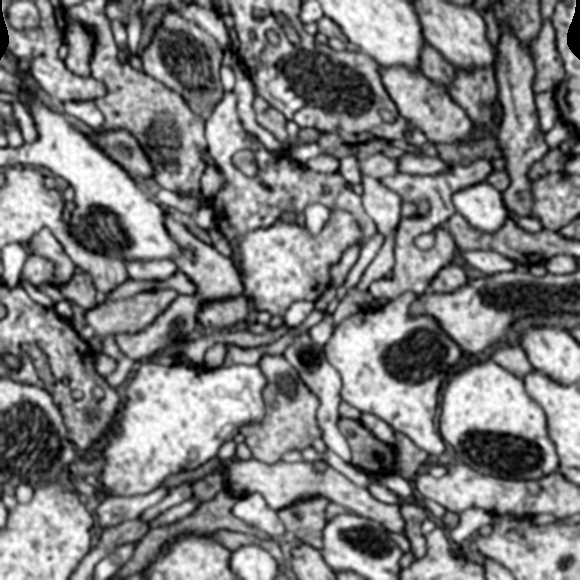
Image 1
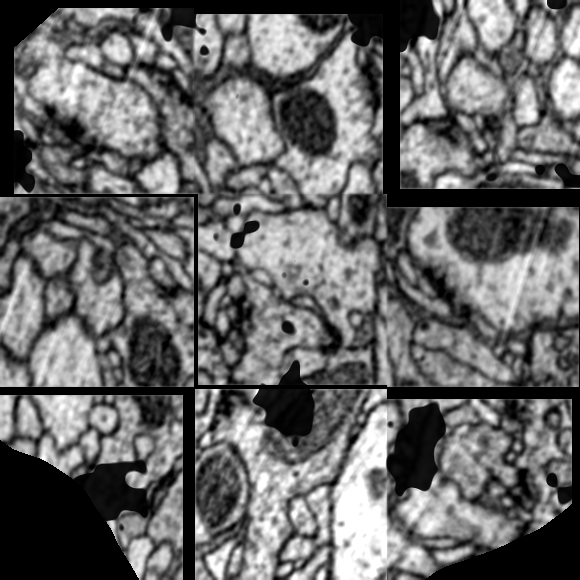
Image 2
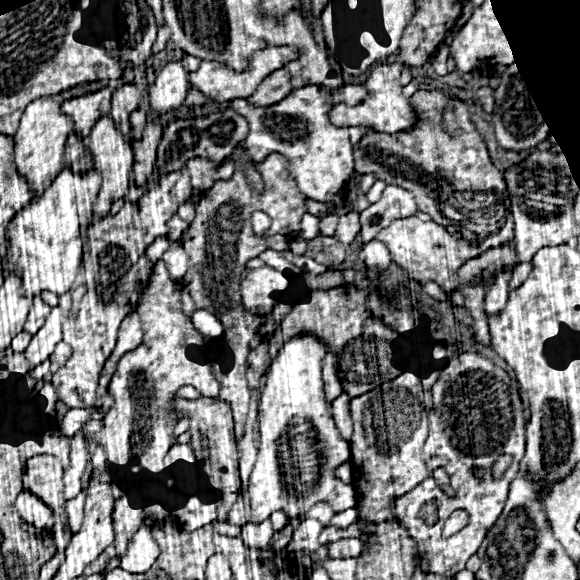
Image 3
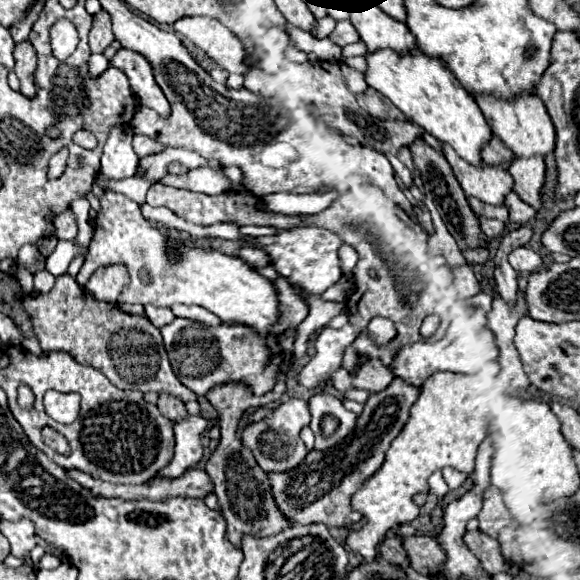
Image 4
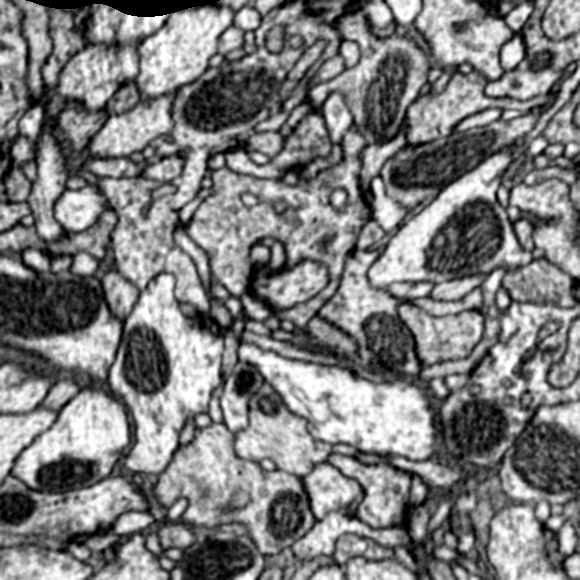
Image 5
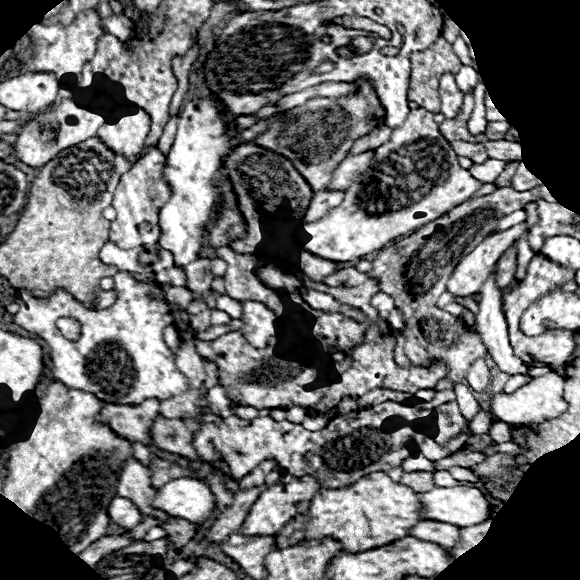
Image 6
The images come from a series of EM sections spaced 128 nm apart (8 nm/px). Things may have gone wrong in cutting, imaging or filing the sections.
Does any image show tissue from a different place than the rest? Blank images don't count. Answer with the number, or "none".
none

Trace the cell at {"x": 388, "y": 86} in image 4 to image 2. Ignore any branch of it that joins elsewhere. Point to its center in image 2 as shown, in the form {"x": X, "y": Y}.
{"x": 64, "y": 370}

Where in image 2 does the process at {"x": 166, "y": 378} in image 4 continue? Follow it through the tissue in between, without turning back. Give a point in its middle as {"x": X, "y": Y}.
{"x": 440, "y": 367}

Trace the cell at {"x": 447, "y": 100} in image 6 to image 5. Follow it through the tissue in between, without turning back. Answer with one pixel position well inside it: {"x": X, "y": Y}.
{"x": 549, "y": 199}

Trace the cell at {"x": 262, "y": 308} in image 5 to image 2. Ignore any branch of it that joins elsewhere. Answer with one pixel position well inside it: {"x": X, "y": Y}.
{"x": 333, "y": 207}

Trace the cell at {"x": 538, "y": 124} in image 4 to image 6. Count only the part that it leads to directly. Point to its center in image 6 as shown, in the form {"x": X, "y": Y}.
{"x": 295, "y": 575}

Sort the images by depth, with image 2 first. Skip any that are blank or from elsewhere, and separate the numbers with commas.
2, 1, 5, 6, 3, 4

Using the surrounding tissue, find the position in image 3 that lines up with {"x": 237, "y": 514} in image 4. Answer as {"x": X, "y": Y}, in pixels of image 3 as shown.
{"x": 512, "y": 264}

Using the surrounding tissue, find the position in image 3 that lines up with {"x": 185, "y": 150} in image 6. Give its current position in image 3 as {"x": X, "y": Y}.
{"x": 441, "y": 319}

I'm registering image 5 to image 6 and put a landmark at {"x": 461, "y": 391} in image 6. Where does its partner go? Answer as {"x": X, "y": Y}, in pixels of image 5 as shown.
{"x": 350, "y": 53}

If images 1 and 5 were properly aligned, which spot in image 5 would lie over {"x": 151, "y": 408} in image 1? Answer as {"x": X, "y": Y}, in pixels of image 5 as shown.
{"x": 422, "y": 419}

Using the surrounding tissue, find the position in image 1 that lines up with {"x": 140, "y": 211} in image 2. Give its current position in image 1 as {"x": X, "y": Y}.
{"x": 441, "y": 167}

